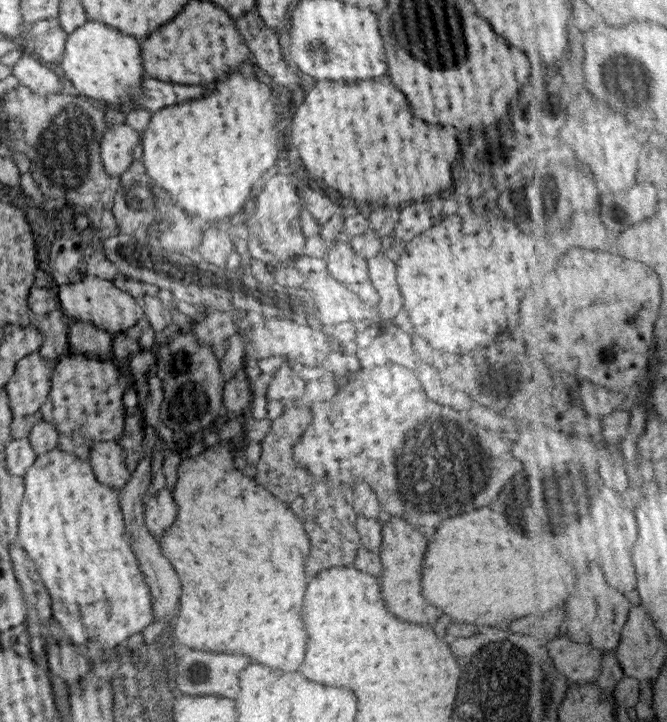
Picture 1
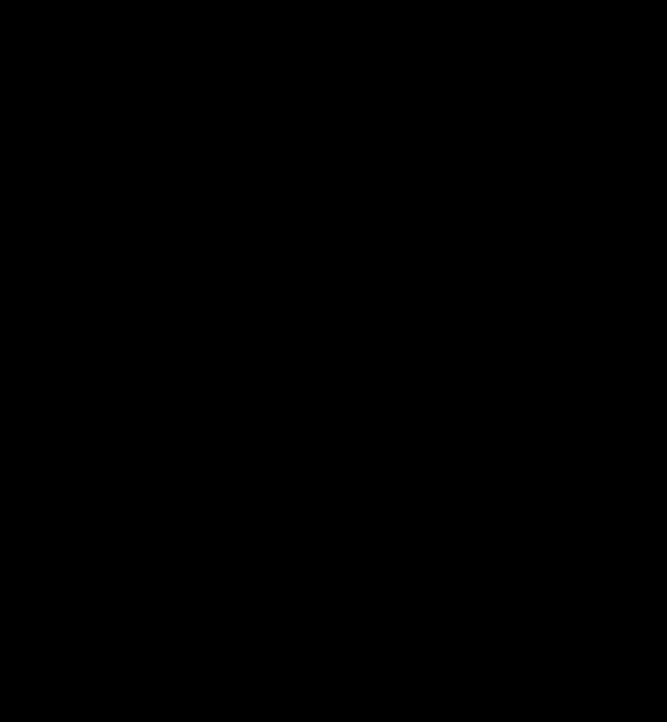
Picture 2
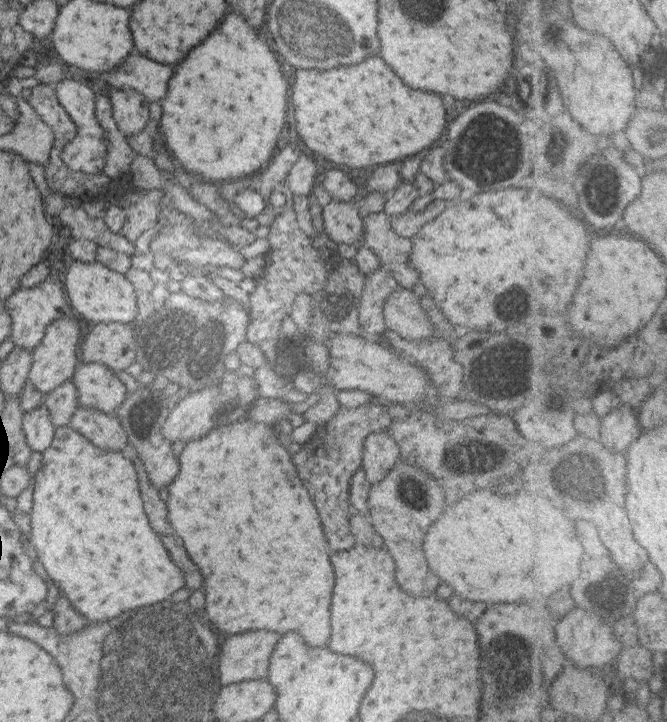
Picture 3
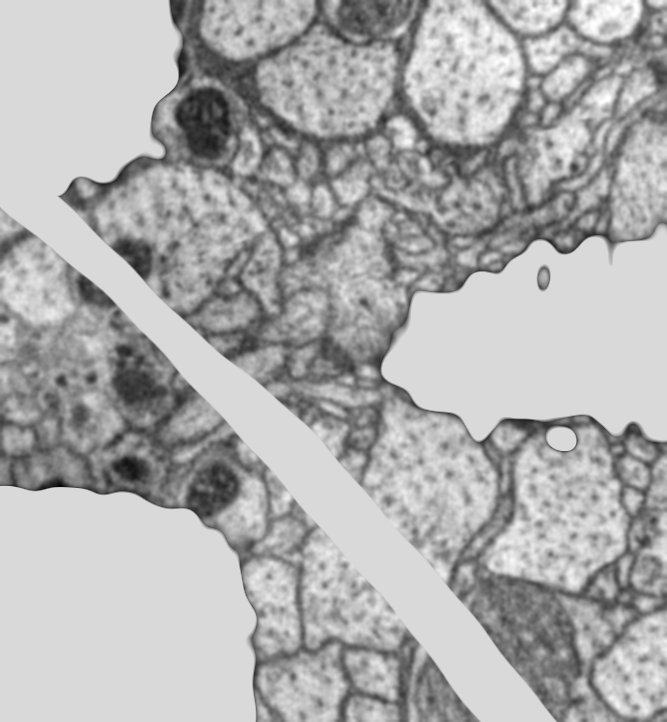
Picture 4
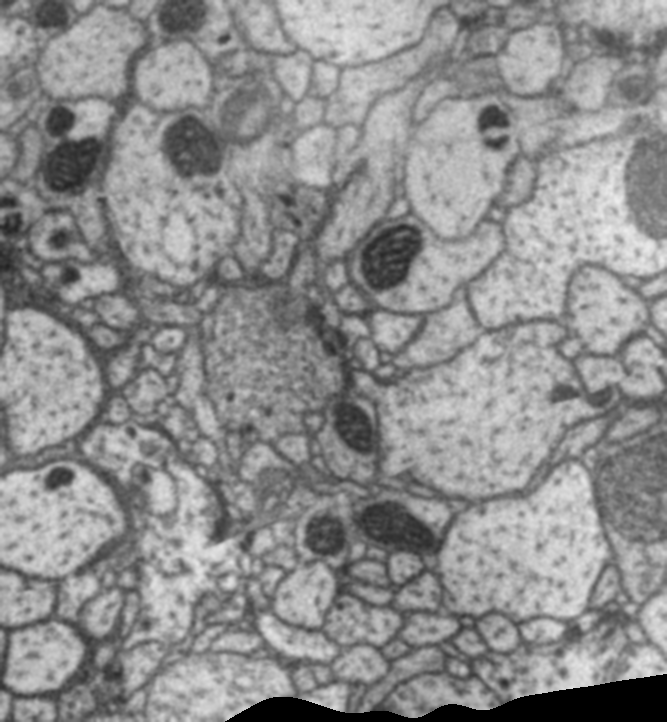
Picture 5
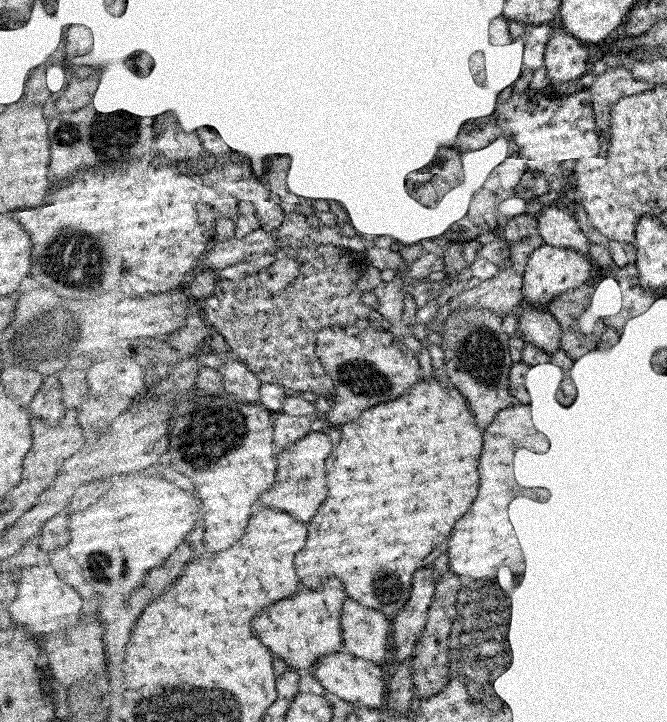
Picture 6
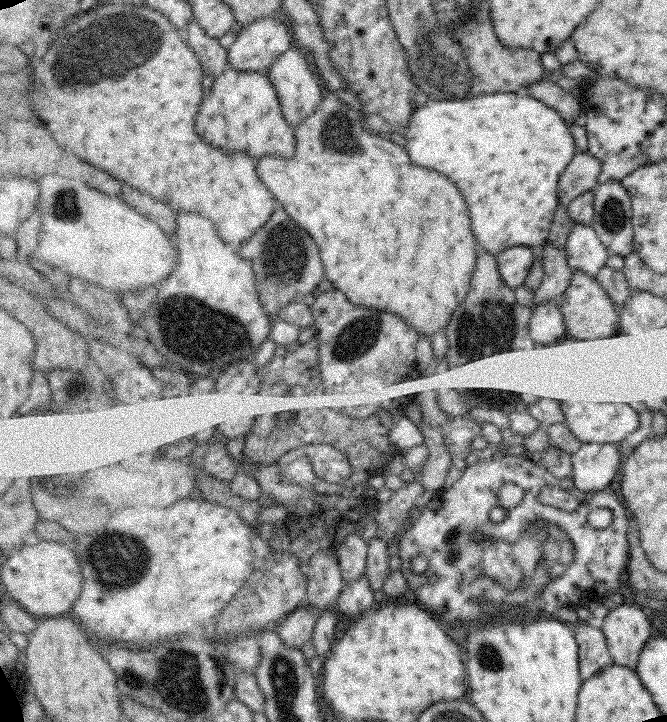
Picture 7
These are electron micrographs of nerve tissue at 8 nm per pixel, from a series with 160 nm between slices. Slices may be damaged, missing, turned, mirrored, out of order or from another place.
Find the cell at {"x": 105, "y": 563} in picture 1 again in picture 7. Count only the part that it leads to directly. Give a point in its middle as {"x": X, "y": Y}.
{"x": 507, "y": 150}

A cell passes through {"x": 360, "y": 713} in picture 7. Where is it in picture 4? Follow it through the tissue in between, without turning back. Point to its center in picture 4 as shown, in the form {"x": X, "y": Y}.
{"x": 324, "y": 87}

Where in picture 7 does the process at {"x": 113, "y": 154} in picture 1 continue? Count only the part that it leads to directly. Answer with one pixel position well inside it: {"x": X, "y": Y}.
{"x": 626, "y": 629}

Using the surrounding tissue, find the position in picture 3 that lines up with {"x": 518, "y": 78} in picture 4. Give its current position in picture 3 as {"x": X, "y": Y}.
{"x": 173, "y": 94}

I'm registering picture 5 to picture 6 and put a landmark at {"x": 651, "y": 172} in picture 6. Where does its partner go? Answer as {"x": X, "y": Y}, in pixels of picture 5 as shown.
{"x": 213, "y": 716}

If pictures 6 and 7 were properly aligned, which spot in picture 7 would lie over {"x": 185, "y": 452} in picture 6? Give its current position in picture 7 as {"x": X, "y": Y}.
{"x": 181, "y": 301}

